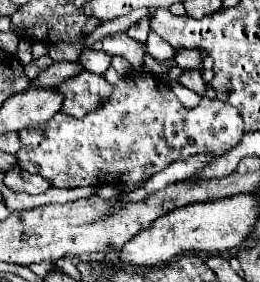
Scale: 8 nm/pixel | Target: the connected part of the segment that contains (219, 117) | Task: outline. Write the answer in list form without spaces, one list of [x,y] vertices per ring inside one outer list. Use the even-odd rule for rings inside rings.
[[[138,74],[122,78],[118,84],[114,84],[112,100],[100,106],[100,110],[86,114],[82,120],[76,120],[64,112],[56,112],[54,118],[50,118],[40,128],[22,128],[22,146],[16,154],[16,160],[20,168],[48,178],[52,186],[58,188],[140,184],[176,160],[186,160],[196,154],[226,154],[240,142],[244,132],[242,128],[244,124],[240,112],[234,106],[228,106],[222,100],[202,98],[202,102],[196,108],[186,108],[160,78],[150,74]]]

